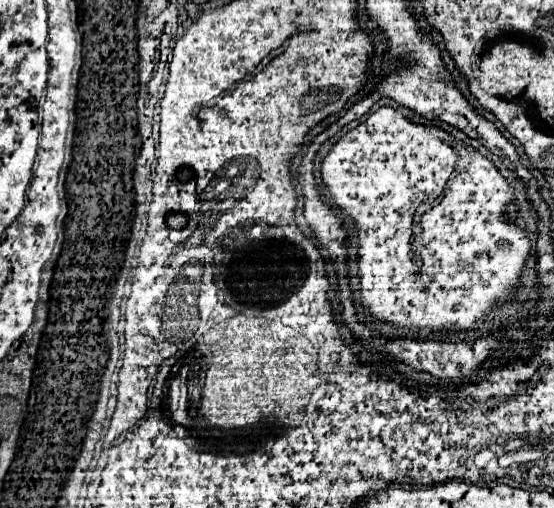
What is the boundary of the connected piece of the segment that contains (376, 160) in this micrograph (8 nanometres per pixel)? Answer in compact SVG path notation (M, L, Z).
M380 108L372 116L368 116L366 122L358 124L354 130L344 134L336 146L330 150L330 154L322 162L322 176L324 186L330 192L332 202L346 212L352 220L358 224L358 274L360 274L360 292L362 302L370 310L370 314L378 320L384 320L394 326L402 328L428 328L428 330L440 330L440 328L454 328L464 330L468 326L474 326L480 318L486 316L488 310L494 310L498 304L502 304L506 296L516 292L516 282L522 274L522 266L528 260L530 252L530 240L522 228L518 228L514 222L504 218L504 208L508 206L512 198L510 184L502 178L502 174L494 168L494 164L484 156L470 156L466 164L460 164L460 156L454 148L450 148L444 142L436 140L436 128L428 128L422 124L408 122L398 110L394 108Z

